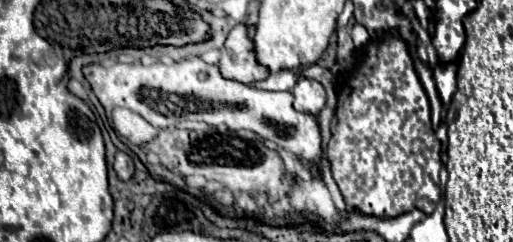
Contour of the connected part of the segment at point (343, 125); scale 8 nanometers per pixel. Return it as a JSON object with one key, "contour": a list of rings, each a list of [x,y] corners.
{"contour":[[[392,35],[384,43],[370,43],[364,53],[356,51],[356,69],[340,87],[338,81],[338,125],[330,137],[330,161],[332,177],[338,183],[346,205],[358,207],[362,213],[378,217],[396,217],[400,213],[420,209],[430,215],[442,197],[440,191],[440,149],[442,143],[432,131],[430,103],[420,87],[420,79],[414,71],[408,47],[402,39]]]}

